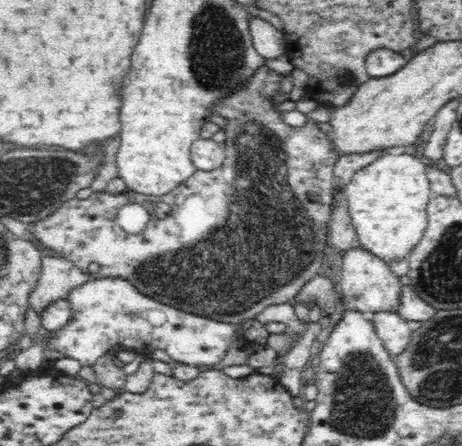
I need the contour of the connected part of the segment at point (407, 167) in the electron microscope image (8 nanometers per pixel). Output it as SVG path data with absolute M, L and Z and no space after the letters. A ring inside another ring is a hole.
M385 154L361 168L344 190L347 208L356 229L358 245L390 265L407 259L427 228L427 207L433 198L427 164L410 154Z

